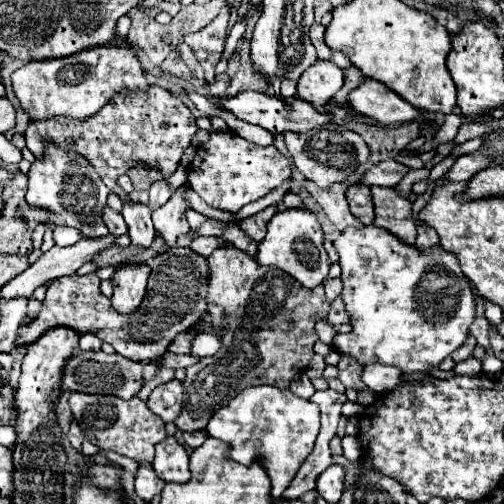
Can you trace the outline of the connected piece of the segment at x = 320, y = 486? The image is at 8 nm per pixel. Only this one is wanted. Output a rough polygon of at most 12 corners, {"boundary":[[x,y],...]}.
{"boundary":[[331,465],[317,479],[317,493],[337,503],[345,489],[341,465]]}

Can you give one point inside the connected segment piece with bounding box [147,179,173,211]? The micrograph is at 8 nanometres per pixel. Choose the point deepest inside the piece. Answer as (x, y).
(159, 193)

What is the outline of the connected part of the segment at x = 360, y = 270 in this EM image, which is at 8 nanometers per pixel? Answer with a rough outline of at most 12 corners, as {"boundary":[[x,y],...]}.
{"boundary":[[389,231],[335,241],[361,365],[429,373],[469,335],[457,259]]}

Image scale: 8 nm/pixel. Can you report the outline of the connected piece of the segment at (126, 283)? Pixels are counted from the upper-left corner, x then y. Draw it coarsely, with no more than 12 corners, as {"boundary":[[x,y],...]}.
{"boundary":[[123,265],[113,275],[117,313],[139,309],[149,267]]}

